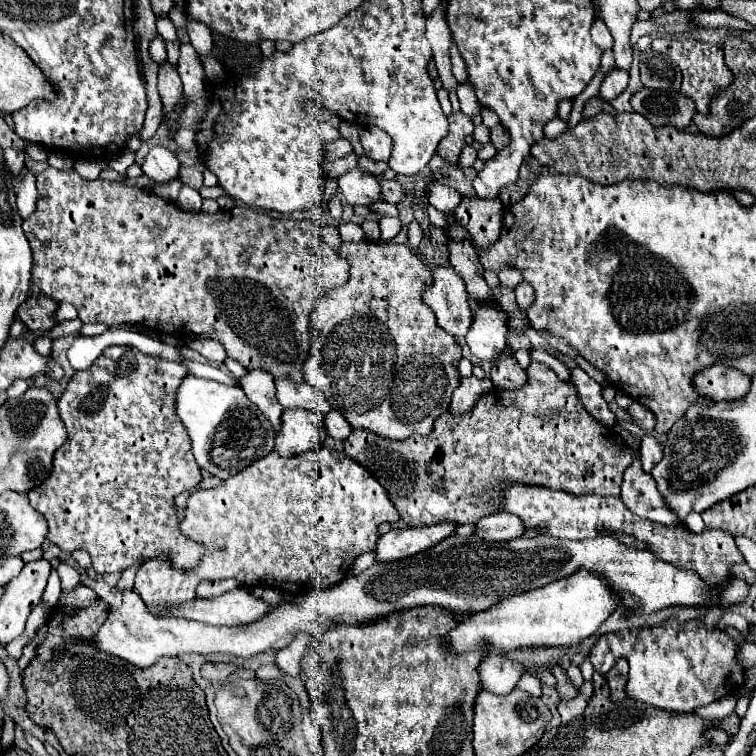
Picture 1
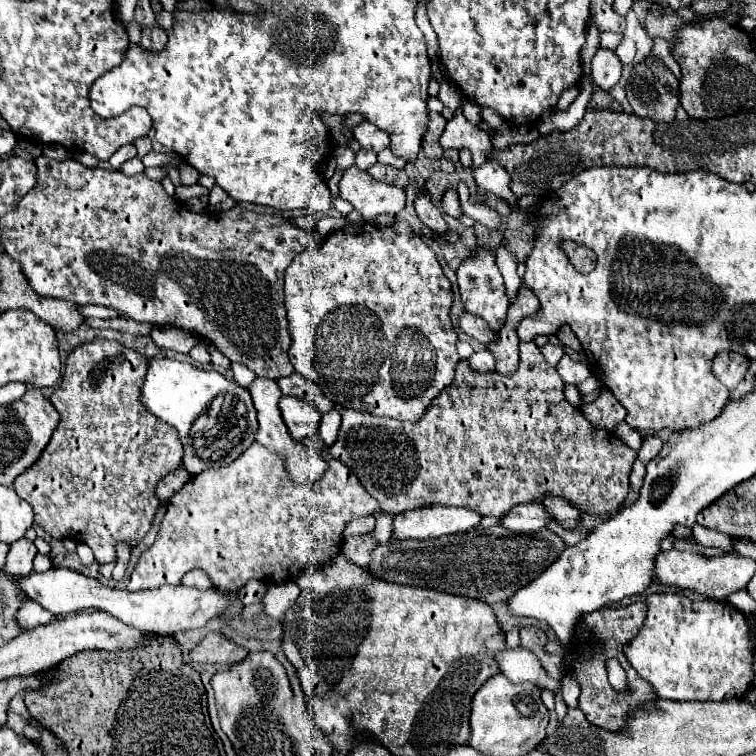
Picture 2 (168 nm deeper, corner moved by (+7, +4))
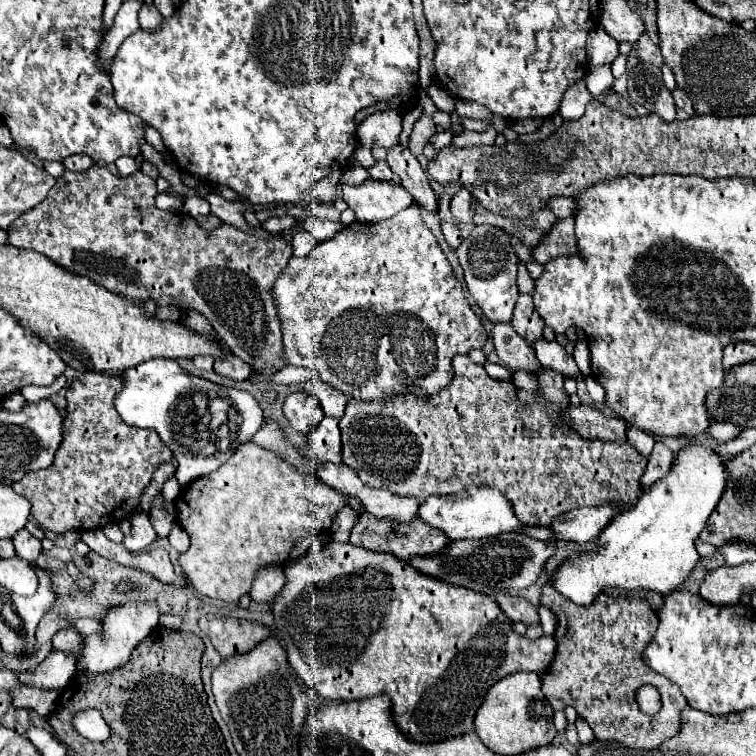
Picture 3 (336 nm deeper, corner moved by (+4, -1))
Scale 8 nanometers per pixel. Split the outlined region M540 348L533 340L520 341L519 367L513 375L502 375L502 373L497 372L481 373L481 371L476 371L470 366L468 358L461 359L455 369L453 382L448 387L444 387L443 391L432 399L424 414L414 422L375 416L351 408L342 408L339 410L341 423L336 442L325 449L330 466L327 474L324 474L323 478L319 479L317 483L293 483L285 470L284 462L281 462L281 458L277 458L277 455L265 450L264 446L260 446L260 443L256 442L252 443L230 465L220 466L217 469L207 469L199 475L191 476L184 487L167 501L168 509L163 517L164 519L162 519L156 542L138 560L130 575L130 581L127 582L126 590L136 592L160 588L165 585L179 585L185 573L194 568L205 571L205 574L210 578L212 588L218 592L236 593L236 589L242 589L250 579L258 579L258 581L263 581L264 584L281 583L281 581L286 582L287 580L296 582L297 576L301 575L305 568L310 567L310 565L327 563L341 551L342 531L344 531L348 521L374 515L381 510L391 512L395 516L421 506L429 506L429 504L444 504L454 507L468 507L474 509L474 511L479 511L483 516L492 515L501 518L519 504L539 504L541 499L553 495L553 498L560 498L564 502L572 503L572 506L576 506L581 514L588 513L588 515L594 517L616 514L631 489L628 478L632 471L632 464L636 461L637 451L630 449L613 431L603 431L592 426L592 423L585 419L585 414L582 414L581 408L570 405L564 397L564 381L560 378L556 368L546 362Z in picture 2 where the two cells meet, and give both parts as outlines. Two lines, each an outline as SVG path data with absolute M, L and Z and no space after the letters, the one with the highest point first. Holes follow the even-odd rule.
M533 340L519 342L519 367L513 375L502 375L497 372L481 373L470 366L467 359L461 359L455 369L455 379L444 387L432 402L428 404L426 411L420 419L412 421L398 420L388 417L371 415L365 411L356 411L356 409L342 408L339 410L341 415L340 430L336 442L327 449L326 454L330 454L333 459L340 461L352 474L356 475L360 484L365 487L369 495L380 505L384 512L391 512L394 516L405 513L408 510L418 507L429 506L429 504L444 504L454 507L468 507L479 511L481 515L488 515L501 518L508 514L515 506L519 504L539 504L541 499L553 495L553 498L563 499L564 502L572 503L581 514L588 513L594 517L602 515L616 514L620 510L620 505L624 503L630 491L629 476L632 471L632 464L636 461L637 451L634 451L624 444L613 431L603 431L592 426L592 423L585 419L581 408L573 407L566 400L564 394L564 381L556 368L542 356L541 347L538 347Z
M256 442L252 443L230 465L220 466L217 469L207 469L199 475L191 476L191 479L186 481L184 487L167 501L168 509L166 515L163 517L164 519L162 519L162 525L160 526L156 542L138 560L136 567L134 567L130 575L130 581L127 582L126 590L136 592L150 590L151 588L160 588L165 585L179 585L185 573L196 568L205 571L205 574L210 578L212 588L218 592L236 593L236 589L242 589L250 579L258 579L258 581L263 581L264 584L281 583L281 581L286 582L287 580L296 582L297 576L301 575L301 572L304 572L305 568L310 567L310 565L327 563L327 561L341 551L340 545L343 542L342 531L344 531L346 523L352 519L374 515L374 513L378 513L381 509L376 499L373 499L372 495L368 494L368 491L360 484L356 475L348 470L348 467L340 461L333 459L330 454L326 454L326 456L330 464L327 474L324 474L323 478L313 484L293 483L288 476L288 472L285 470L284 462L281 462L281 458L277 458L277 455L265 450L264 446L260 446L260 443Z

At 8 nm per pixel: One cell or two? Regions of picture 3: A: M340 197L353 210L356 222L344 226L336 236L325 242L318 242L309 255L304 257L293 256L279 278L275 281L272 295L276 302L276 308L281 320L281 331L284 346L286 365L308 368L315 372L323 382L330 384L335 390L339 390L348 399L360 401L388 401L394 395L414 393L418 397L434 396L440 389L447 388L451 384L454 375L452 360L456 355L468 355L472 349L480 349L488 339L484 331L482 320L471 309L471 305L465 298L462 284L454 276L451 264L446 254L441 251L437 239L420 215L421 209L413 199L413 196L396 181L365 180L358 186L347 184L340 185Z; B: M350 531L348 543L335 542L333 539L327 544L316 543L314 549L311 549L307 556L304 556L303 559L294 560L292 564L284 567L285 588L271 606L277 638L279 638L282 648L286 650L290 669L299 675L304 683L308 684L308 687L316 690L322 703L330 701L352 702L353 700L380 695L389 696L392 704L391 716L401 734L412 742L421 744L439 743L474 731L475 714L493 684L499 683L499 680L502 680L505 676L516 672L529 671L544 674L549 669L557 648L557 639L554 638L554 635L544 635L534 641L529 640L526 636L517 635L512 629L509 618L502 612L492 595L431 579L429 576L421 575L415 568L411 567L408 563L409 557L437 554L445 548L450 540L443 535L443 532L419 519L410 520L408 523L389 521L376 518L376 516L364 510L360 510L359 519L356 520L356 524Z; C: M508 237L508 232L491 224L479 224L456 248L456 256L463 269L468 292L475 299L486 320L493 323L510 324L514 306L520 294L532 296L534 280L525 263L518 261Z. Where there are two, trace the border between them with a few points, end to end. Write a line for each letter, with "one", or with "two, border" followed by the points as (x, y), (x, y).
A: two, border (414, 201), (394, 215), (375, 223), (356, 221)
B: two, border (348, 543), (350, 542), (372, 551), (391, 553), (407, 561)
C: two, border (519, 262), (517, 264), (515, 283), (520, 293)

